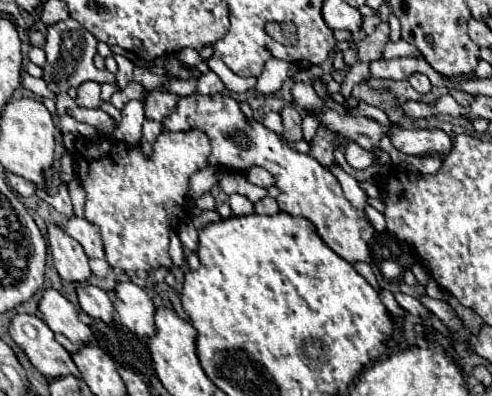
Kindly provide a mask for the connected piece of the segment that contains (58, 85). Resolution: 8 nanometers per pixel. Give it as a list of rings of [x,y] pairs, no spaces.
[[[72,18],[48,26],[46,46],[44,46],[48,62],[44,66],[44,80],[48,82],[48,86],[50,86],[50,90],[54,94],[66,92],[70,86],[80,86],[86,80],[96,80],[100,84],[116,82],[116,74],[112,74],[108,70],[98,70],[94,66],[92,58],[98,52],[96,46],[98,46],[98,40],[86,28],[82,28],[76,20],[72,20]]]

